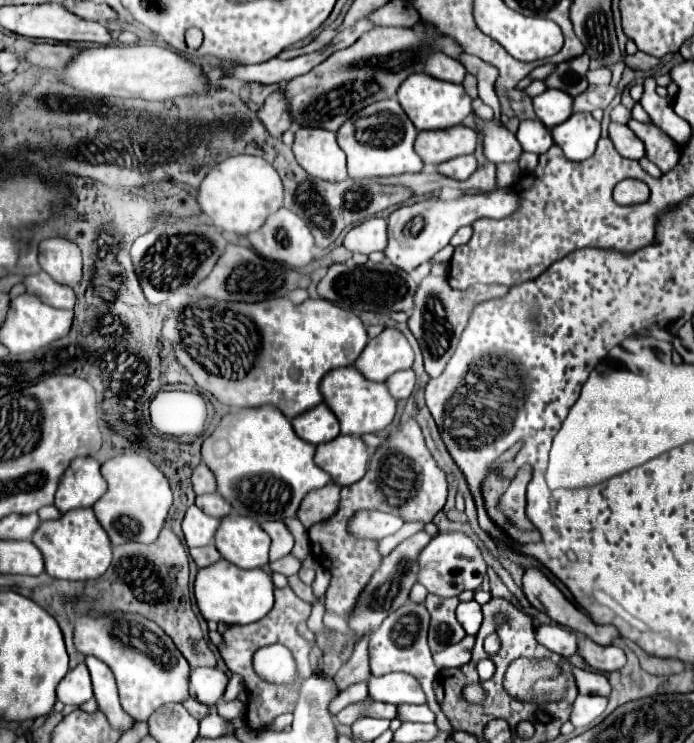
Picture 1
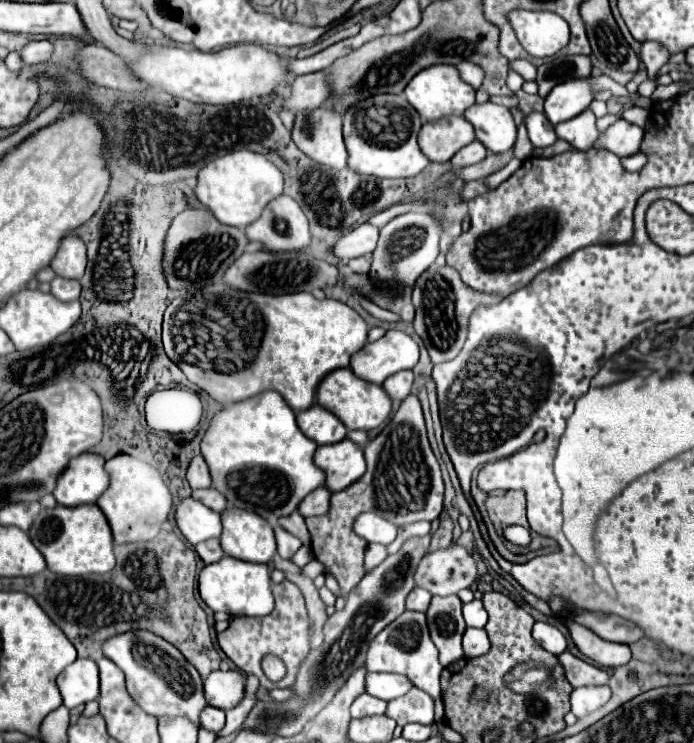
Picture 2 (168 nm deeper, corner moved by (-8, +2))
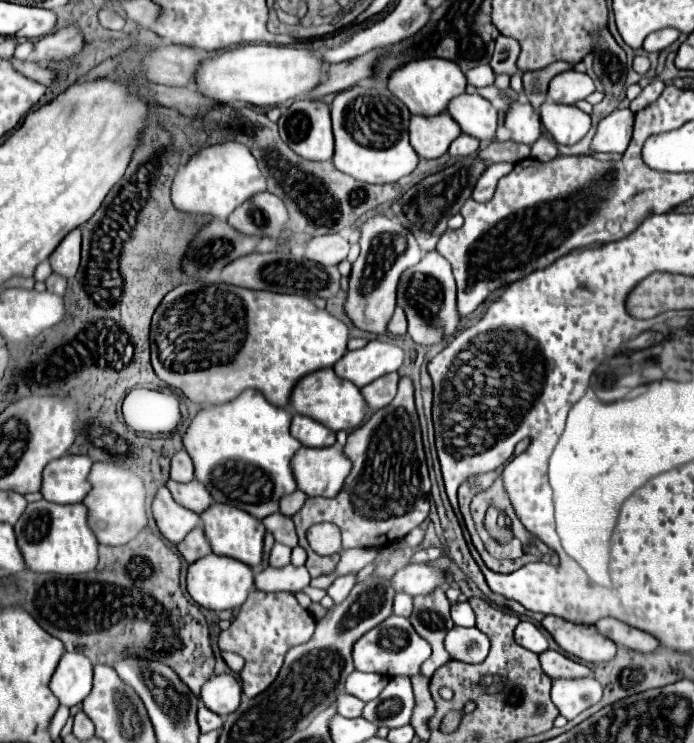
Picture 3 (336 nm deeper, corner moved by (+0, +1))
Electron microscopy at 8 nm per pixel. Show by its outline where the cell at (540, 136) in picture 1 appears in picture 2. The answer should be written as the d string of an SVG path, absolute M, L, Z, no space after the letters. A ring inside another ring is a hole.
M544 113L526 115L526 127L528 127L528 137L534 147L548 147L558 139L552 123L548 123Z

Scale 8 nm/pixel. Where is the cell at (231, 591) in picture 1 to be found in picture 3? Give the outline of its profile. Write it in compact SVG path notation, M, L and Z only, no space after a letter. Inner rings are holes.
M210 554L208 558L200 558L194 564L190 564L188 576L186 576L186 588L188 588L188 594L194 598L194 602L200 604L202 608L236 610L246 602L248 592L254 588L254 574L252 574L252 568L248 568L240 560Z

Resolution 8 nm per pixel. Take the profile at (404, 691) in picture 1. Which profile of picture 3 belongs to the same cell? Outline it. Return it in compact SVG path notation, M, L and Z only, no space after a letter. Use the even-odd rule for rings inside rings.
M352 672L346 680L346 692L368 702L380 696L384 686L388 684L388 676L380 674L366 674L366 672Z

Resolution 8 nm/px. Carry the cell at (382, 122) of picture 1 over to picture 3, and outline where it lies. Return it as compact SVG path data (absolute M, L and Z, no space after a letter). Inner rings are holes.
M354 86L338 92L332 102L332 130L334 130L334 166L370 184L398 182L418 166L418 154L408 142L410 112L388 90L364 90Z

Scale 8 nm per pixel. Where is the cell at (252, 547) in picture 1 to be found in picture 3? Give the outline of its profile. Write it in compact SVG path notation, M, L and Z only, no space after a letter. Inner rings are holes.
M212 504L204 514L200 514L204 532L212 546L214 554L236 558L250 568L256 568L262 562L262 544L264 544L264 524L256 520L248 512L240 512L240 508L232 508L228 504Z

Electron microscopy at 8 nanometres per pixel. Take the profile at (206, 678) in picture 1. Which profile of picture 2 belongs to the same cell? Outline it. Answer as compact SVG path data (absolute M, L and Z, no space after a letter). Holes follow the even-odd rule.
M212 671L204 679L204 695L208 705L230 709L244 697L244 681L240 671Z

